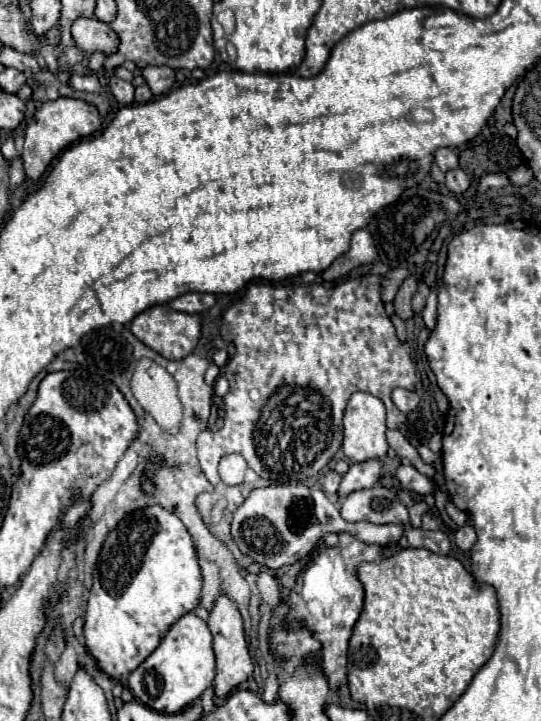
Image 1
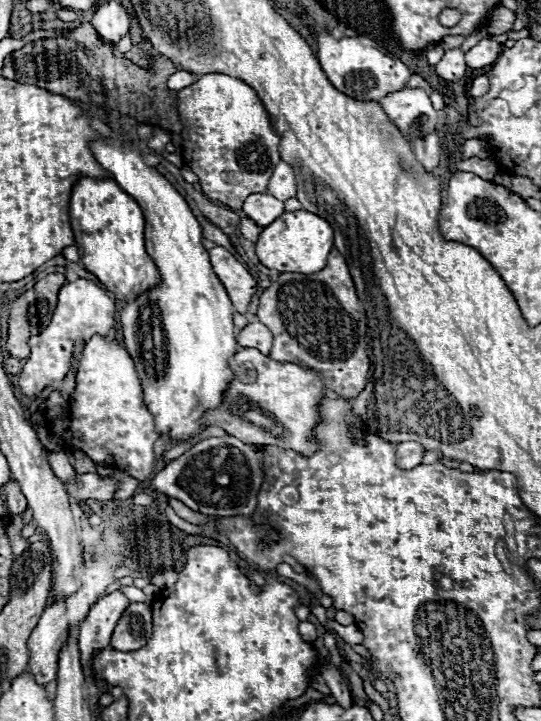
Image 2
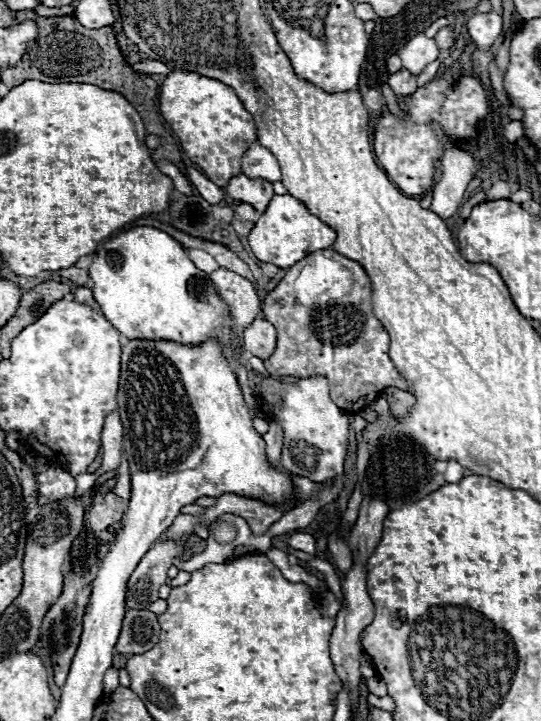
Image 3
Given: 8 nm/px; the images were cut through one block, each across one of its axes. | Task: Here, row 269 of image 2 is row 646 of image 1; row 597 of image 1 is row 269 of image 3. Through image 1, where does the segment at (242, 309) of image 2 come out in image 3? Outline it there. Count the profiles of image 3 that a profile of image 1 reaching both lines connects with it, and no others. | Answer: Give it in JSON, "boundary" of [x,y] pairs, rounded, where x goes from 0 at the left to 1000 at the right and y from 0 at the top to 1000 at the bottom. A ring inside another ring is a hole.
{"boundary":[[[418,372],[392,377],[388,388],[392,388],[399,405],[410,411],[410,416],[425,424],[429,458],[444,474],[447,458],[455,452],[462,452],[470,447],[470,441],[477,441],[477,436],[481,436],[481,413],[470,402],[470,394]]]}

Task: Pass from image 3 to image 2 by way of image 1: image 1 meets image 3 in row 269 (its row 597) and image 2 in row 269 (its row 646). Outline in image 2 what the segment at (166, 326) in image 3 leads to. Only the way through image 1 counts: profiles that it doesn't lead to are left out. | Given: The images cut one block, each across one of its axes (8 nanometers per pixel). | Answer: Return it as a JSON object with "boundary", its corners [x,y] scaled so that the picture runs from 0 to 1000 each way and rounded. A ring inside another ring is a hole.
{"boundary":[[[203,244],[192,247],[144,247],[133,258],[129,272],[129,308],[140,330],[140,341],[148,350],[148,366],[170,377],[207,408],[214,416],[237,419],[259,411],[259,405],[292,394],[292,374],[281,358],[270,352],[266,344],[266,297],[255,280],[233,269]]]}

